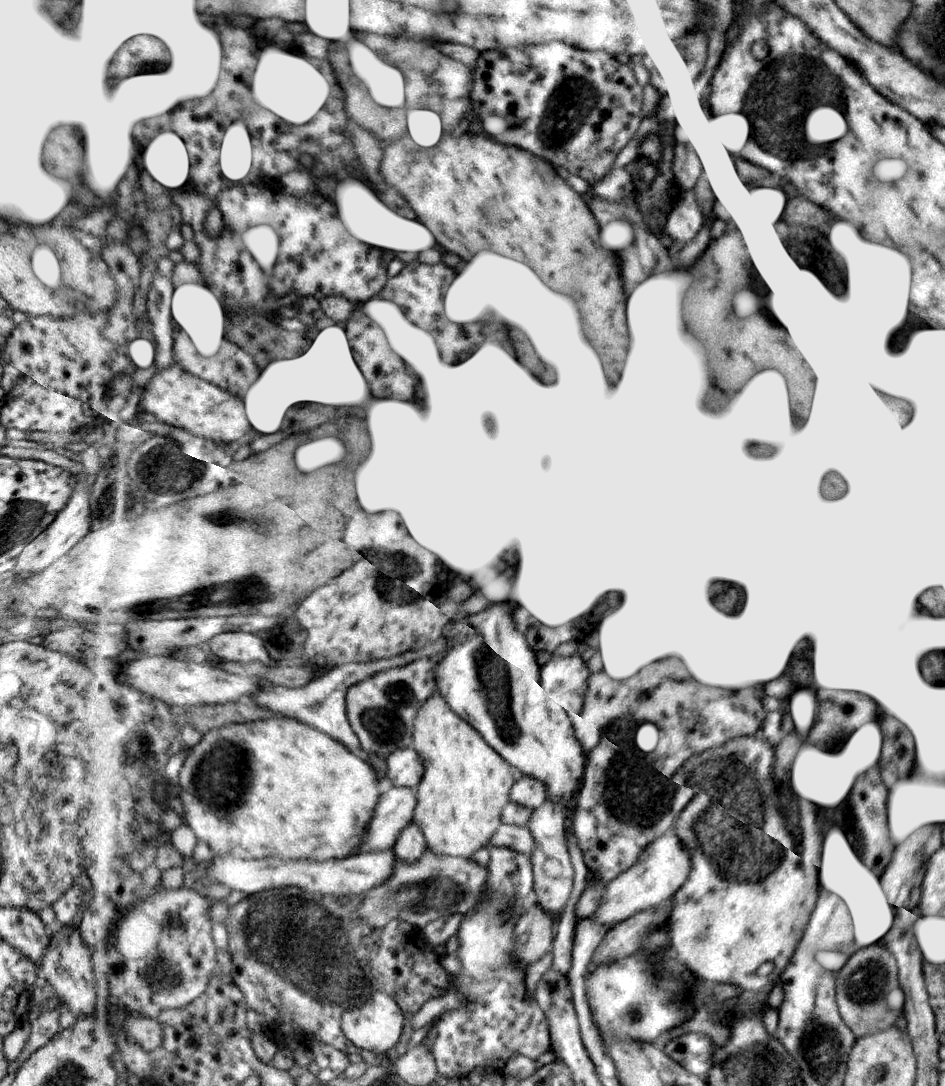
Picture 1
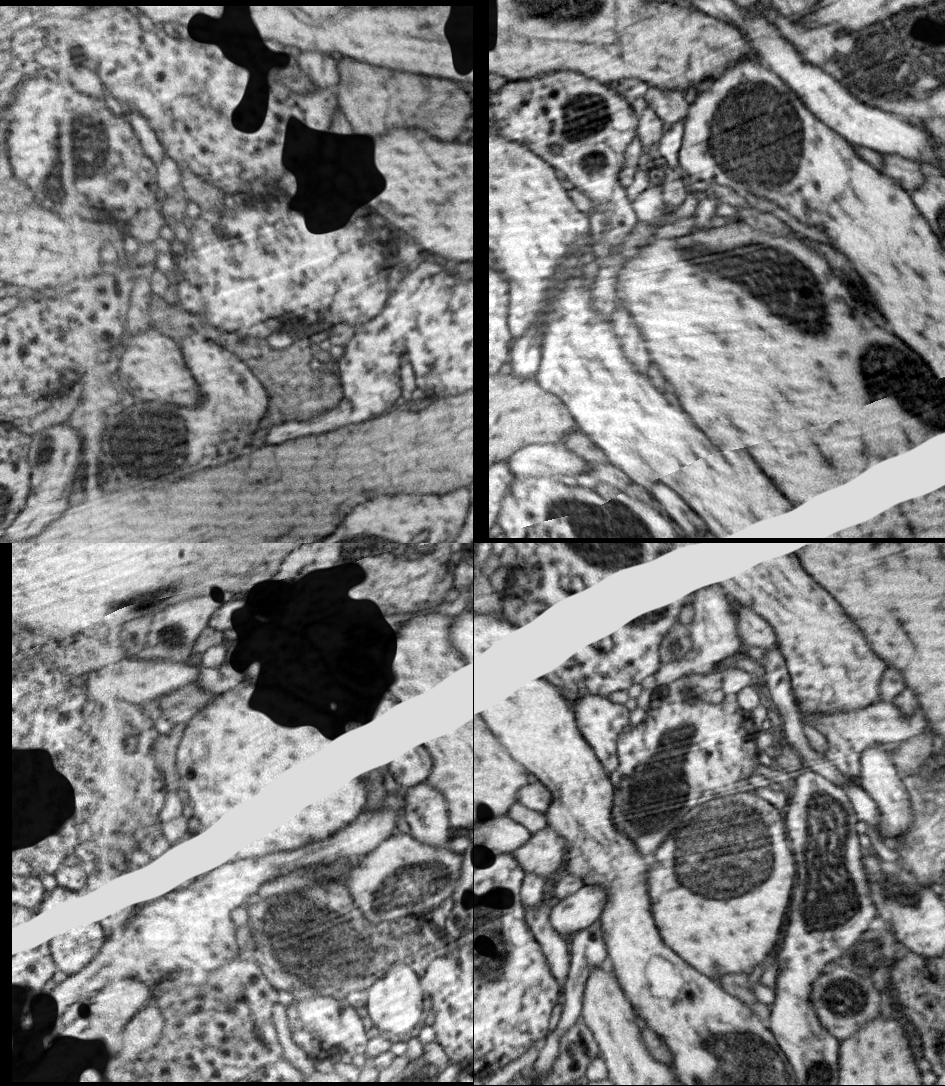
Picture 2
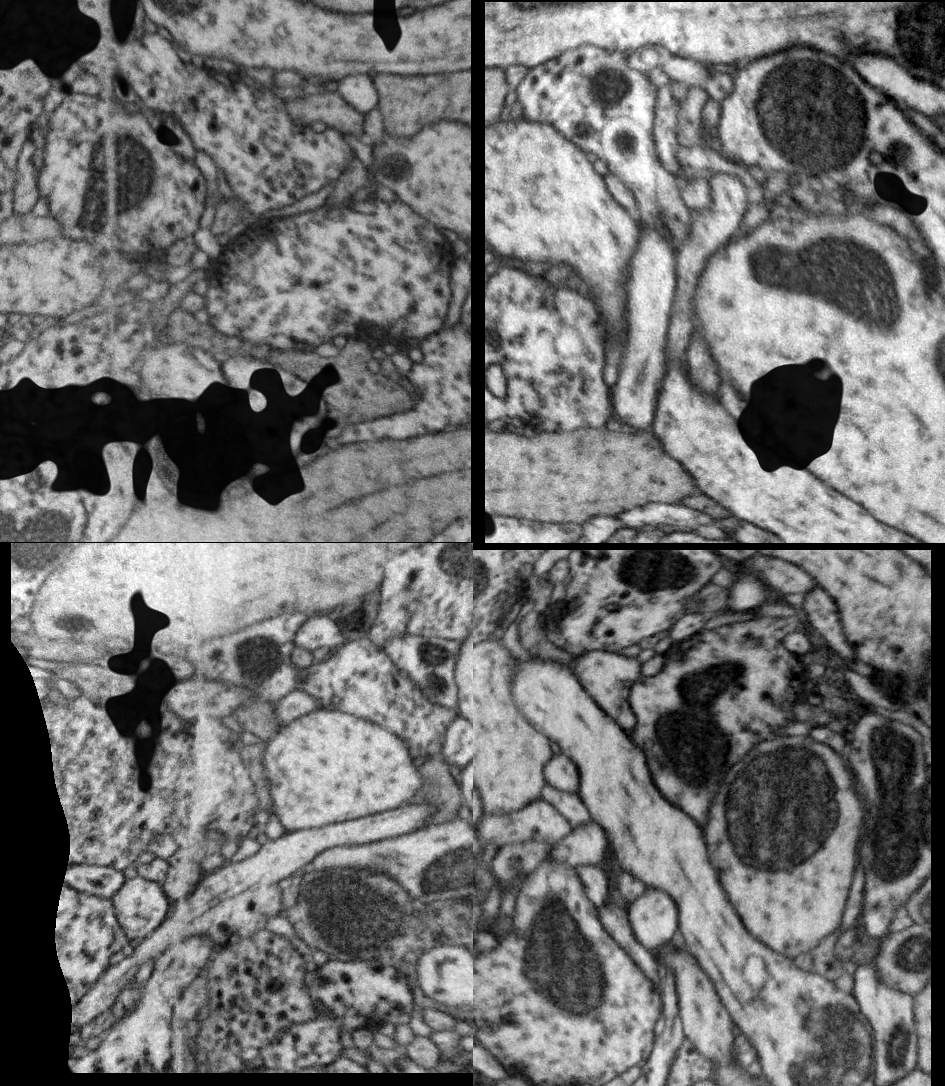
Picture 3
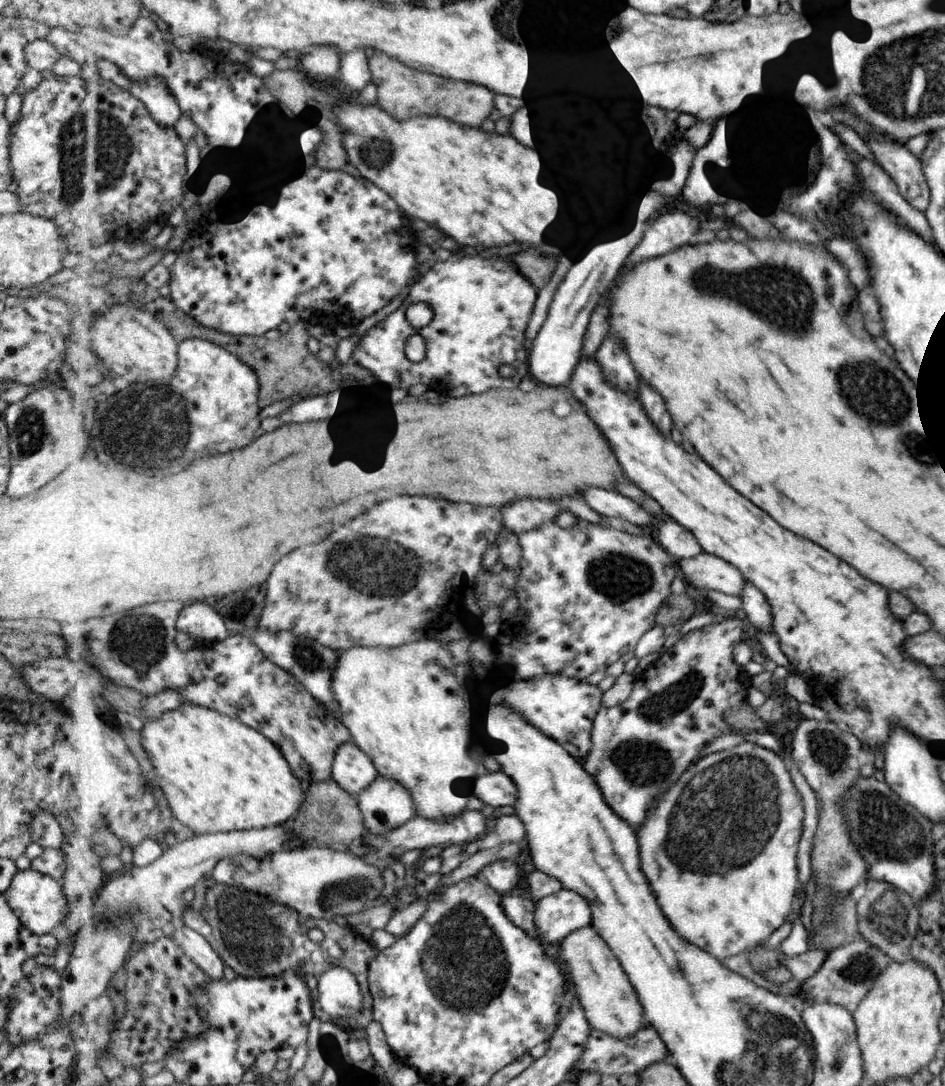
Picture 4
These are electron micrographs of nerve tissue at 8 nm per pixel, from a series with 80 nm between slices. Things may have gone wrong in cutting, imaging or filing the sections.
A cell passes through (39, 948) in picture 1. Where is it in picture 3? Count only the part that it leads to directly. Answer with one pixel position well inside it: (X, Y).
(104, 882)

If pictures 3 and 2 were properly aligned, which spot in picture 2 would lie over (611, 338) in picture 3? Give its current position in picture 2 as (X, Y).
(522, 295)

